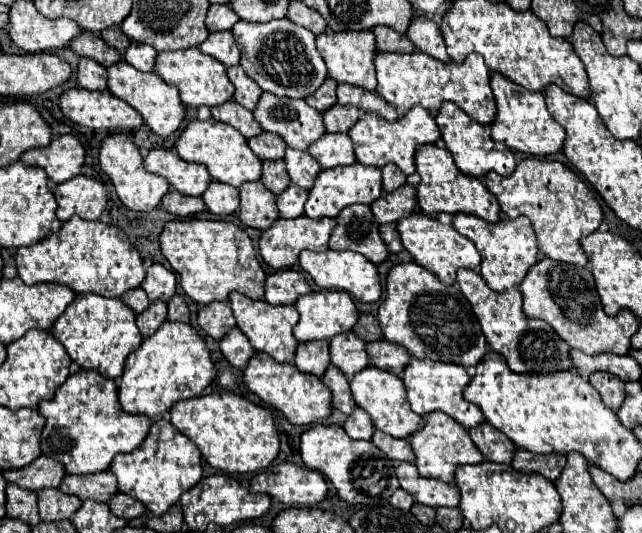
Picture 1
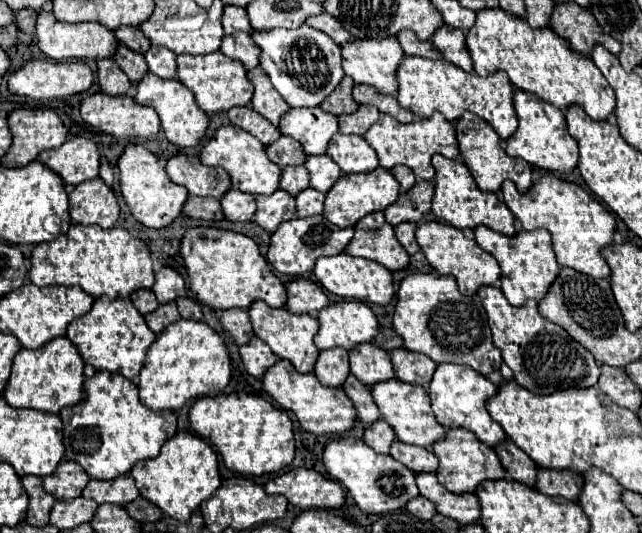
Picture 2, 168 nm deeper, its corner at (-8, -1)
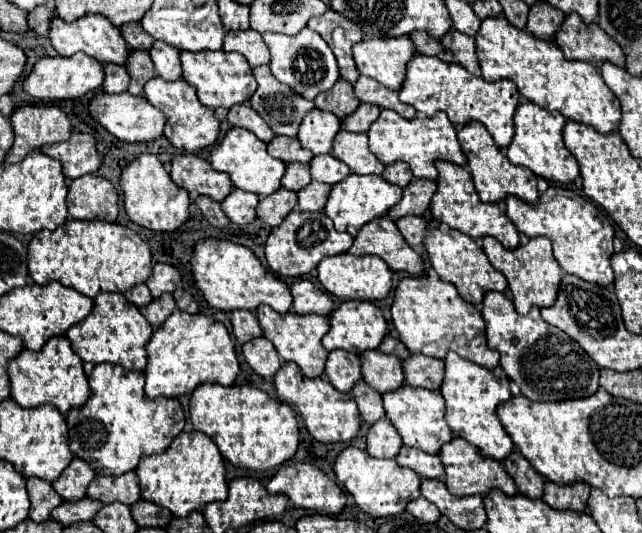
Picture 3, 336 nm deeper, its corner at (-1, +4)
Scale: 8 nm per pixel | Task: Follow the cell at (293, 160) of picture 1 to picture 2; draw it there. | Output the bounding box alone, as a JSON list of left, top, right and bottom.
[305,156,343,192]

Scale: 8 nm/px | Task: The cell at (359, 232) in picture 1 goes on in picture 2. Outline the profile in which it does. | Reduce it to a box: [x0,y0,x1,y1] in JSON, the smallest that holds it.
[345,212,409,272]

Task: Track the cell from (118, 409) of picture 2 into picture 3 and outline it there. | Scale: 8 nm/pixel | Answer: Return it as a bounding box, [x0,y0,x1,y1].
[66,363,184,475]

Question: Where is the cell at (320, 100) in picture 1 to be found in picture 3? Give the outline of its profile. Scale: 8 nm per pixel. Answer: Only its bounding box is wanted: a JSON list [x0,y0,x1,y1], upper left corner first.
[314,77,360,119]

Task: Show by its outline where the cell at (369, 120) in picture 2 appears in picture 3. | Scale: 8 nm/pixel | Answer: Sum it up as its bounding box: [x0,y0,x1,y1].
[340,103,380,131]

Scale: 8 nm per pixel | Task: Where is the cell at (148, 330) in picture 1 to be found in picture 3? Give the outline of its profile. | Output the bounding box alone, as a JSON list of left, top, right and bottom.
[140,293,176,329]

